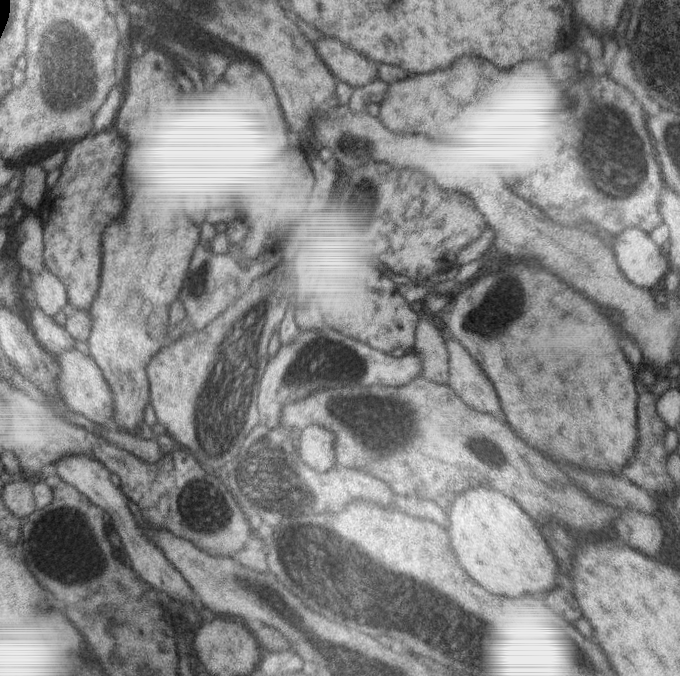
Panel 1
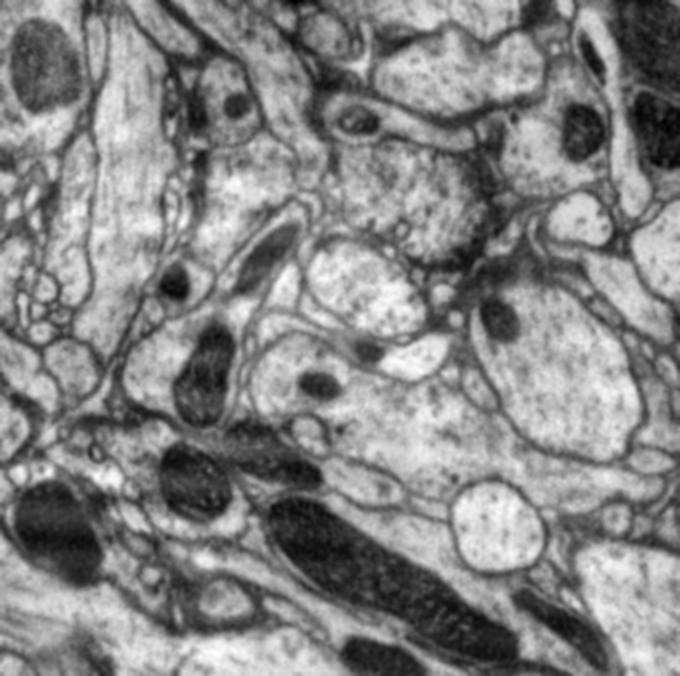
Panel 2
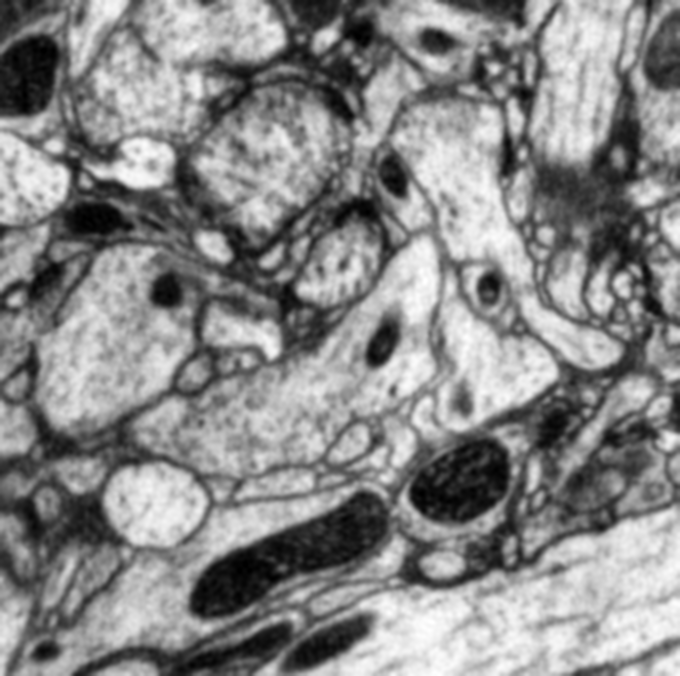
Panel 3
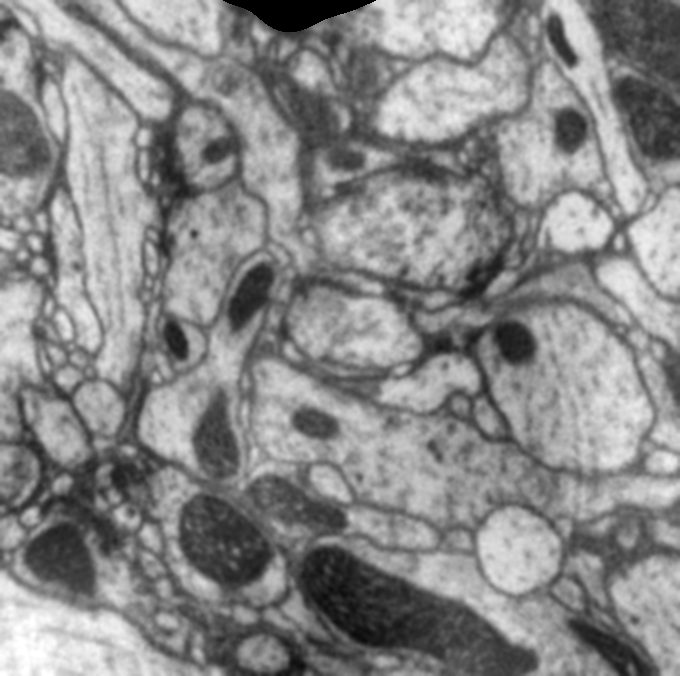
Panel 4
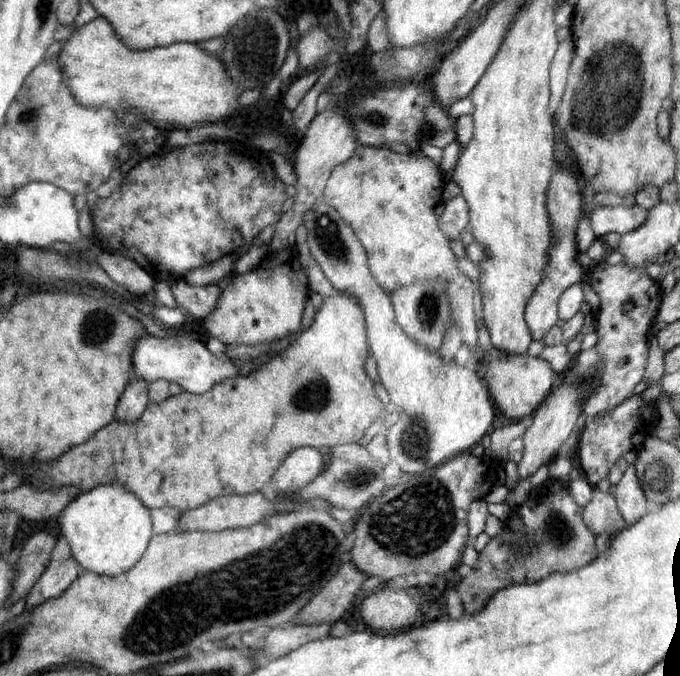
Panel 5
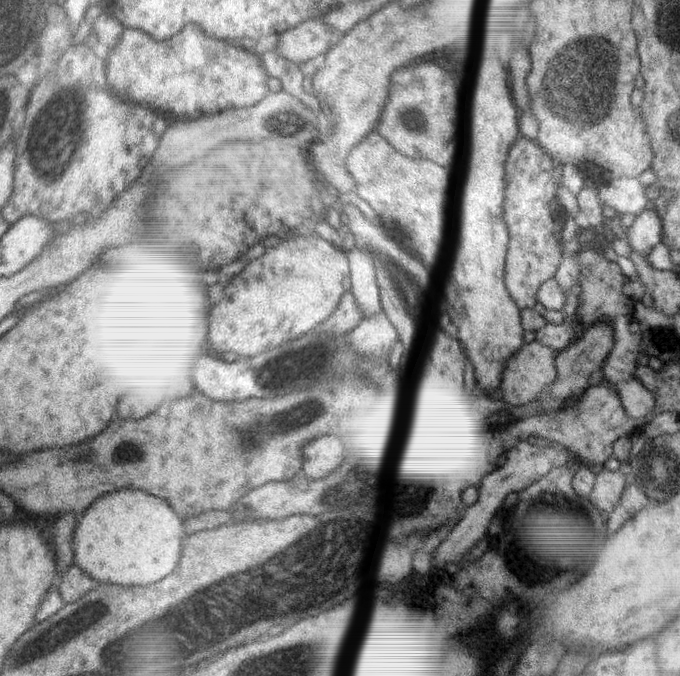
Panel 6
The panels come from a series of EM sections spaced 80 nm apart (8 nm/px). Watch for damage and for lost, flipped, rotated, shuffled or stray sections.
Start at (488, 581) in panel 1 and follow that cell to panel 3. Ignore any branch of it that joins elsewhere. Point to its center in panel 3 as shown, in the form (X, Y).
(157, 504)

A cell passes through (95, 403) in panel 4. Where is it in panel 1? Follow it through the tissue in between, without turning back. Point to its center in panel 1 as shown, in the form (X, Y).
(87, 390)

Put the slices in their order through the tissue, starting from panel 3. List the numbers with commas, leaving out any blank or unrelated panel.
3, 5, 4, 2, 6, 1

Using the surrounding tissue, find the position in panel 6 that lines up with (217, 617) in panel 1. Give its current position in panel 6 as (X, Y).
(388, 590)

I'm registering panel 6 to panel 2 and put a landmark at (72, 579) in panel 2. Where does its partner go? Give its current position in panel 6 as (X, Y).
(535, 586)

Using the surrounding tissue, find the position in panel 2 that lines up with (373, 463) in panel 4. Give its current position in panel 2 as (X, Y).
(363, 425)

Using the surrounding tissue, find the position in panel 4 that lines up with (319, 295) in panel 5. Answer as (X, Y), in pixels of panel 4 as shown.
(279, 334)

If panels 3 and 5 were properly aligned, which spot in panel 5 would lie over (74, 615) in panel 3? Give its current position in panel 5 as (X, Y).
(24, 621)

